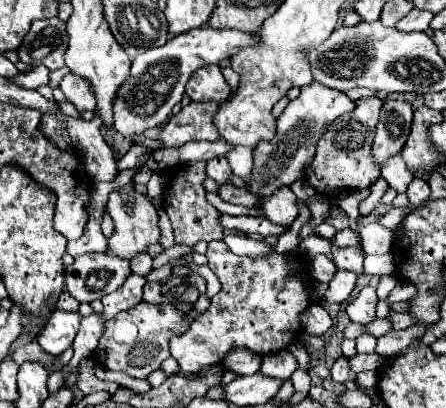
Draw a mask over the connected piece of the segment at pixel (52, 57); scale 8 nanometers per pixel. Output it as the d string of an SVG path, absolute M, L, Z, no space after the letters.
M48 18L32 22L18 56L26 64L42 64L48 70L58 70L64 66L64 50L68 50L66 24L60 18Z

